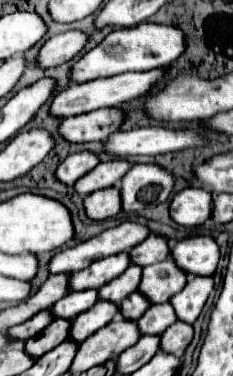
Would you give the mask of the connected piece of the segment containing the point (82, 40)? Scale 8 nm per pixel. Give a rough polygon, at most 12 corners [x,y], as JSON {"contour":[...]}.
{"contour":[[77,29],[43,43],[39,63],[57,67],[87,45],[89,35]]}

